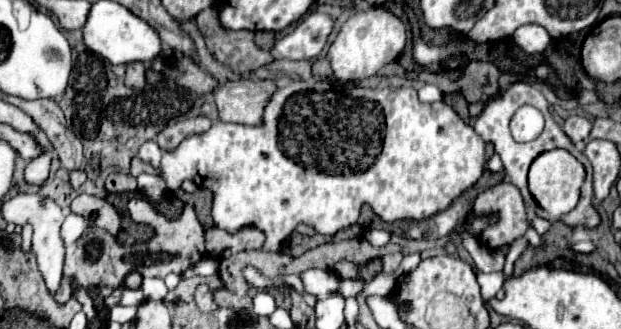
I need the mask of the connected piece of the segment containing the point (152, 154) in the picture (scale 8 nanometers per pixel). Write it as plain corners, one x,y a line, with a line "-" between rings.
149,140
149,142
143,142
141,144
141,148
139,148
139,158
143,160
143,162
149,162
151,166
159,166
159,160
161,160
161,156
163,156
163,150
157,146
157,142
155,140

